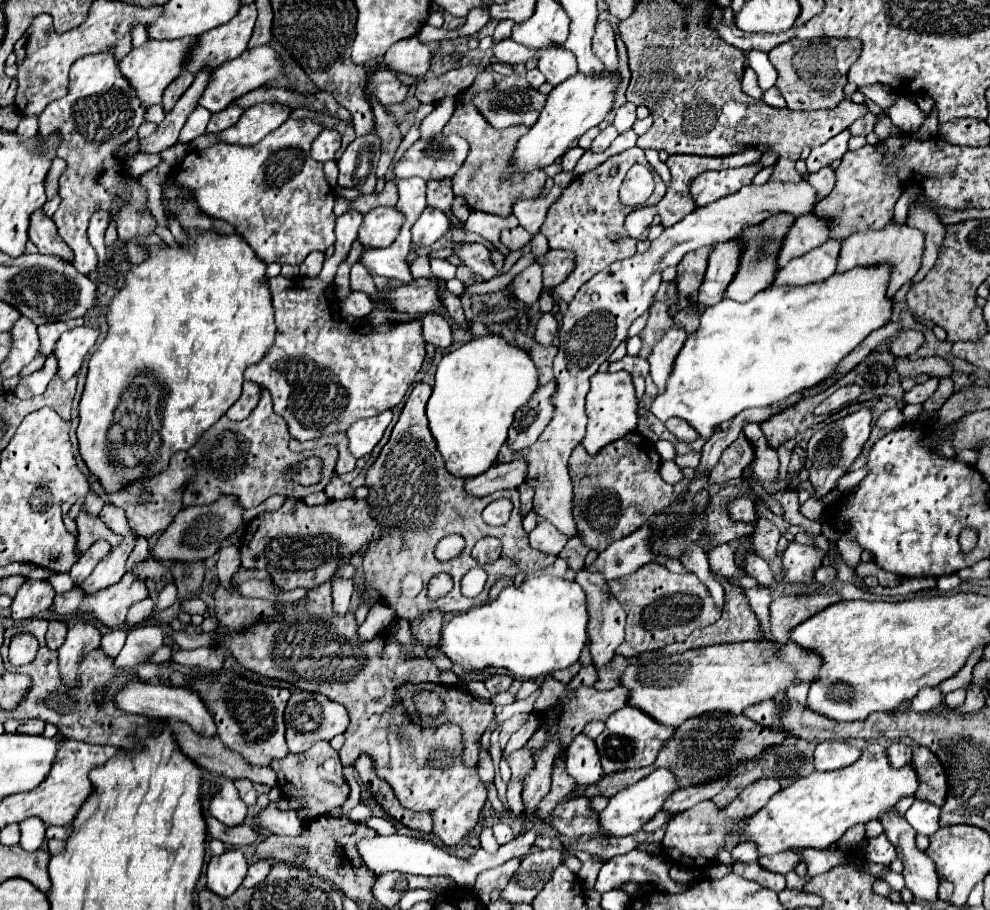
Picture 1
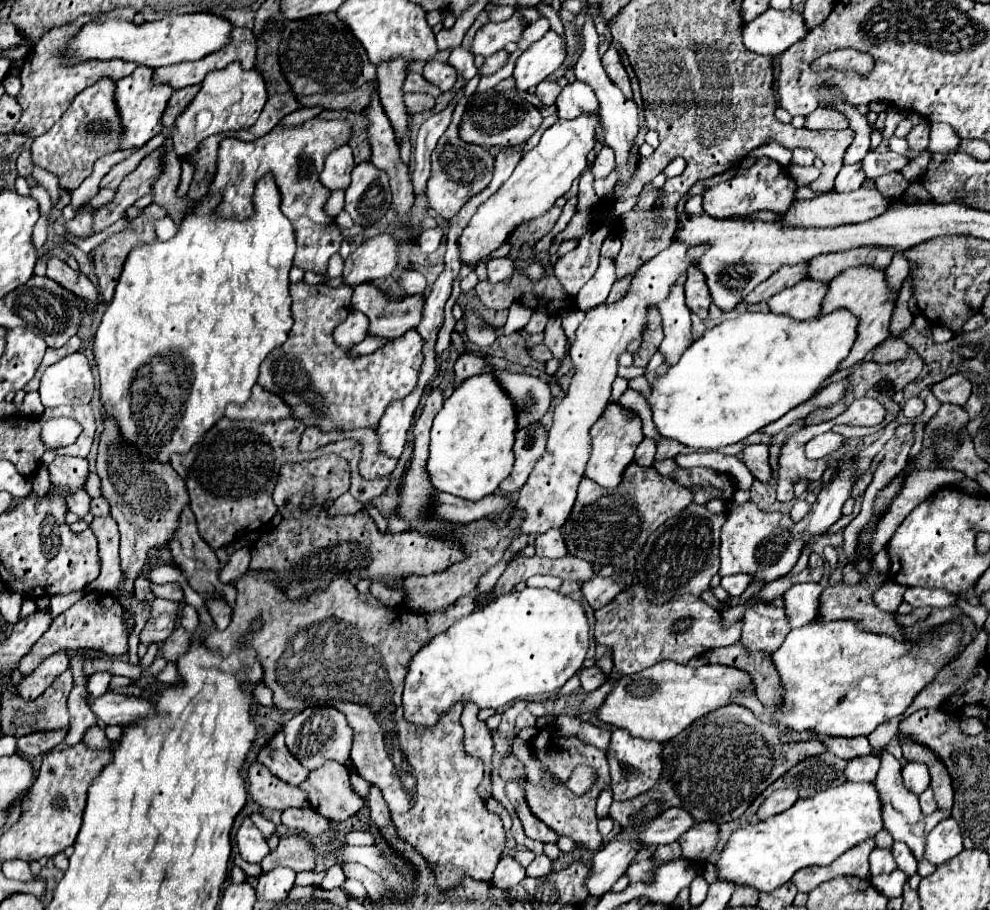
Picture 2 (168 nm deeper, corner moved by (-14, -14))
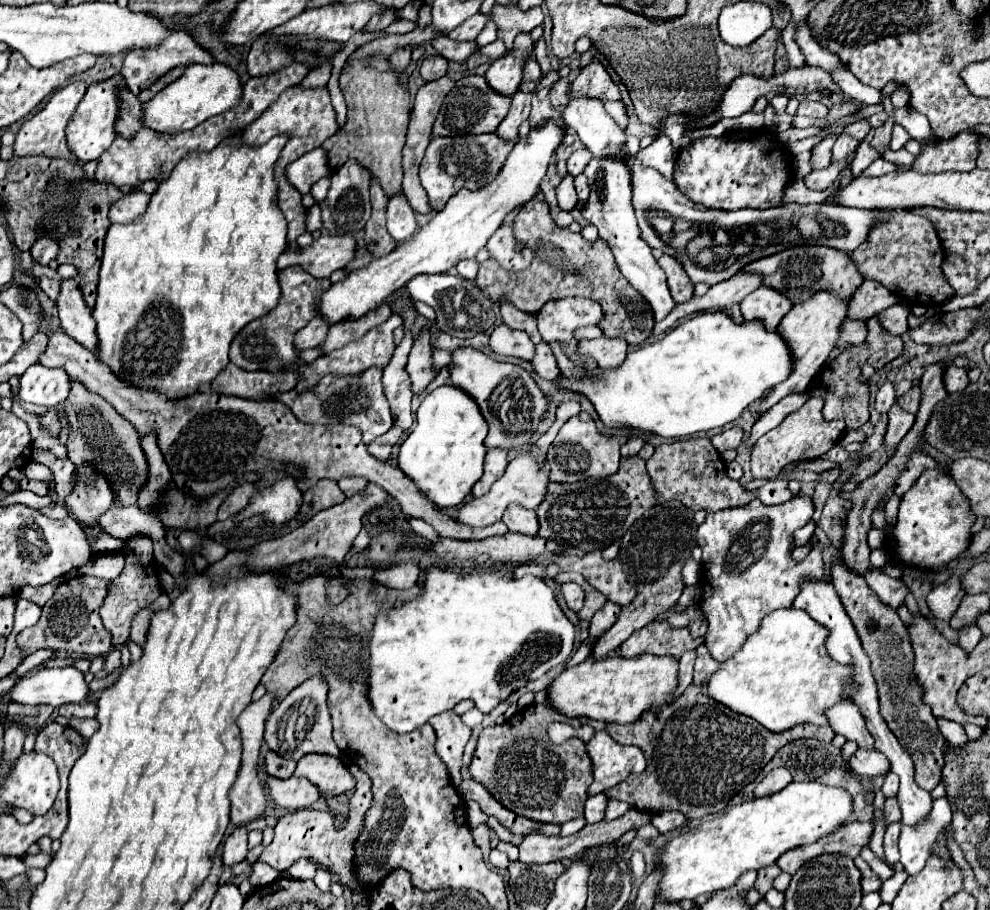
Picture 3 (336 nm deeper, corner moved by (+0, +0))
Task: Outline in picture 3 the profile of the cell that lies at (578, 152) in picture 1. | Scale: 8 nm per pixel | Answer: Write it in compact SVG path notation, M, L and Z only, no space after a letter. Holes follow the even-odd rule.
M565 176L563 182L557 186L557 202L561 210L573 210L577 206L577 194L571 176Z

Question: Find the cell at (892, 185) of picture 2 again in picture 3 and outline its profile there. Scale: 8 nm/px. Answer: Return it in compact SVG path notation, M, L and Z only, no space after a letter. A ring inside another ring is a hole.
M839 134L837 136L837 142L833 146L833 162L837 160L843 160L845 156L849 156L853 152L853 148L857 146L857 140L849 134Z

